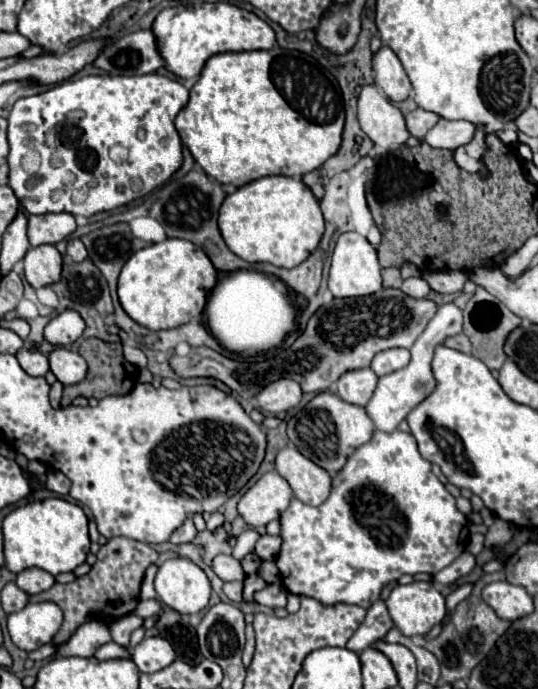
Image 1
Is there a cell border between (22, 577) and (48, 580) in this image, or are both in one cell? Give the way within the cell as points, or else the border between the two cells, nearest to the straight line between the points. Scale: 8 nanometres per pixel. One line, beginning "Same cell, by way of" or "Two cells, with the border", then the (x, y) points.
Same cell, by way of (35, 577)

